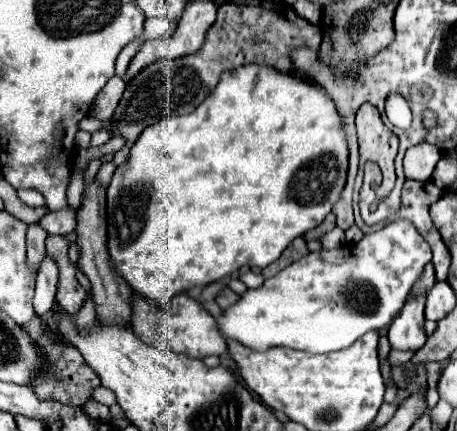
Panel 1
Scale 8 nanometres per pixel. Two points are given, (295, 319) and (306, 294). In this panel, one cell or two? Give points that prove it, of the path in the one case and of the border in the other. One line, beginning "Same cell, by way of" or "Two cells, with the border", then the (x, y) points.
Same cell, by way of (296, 306)

